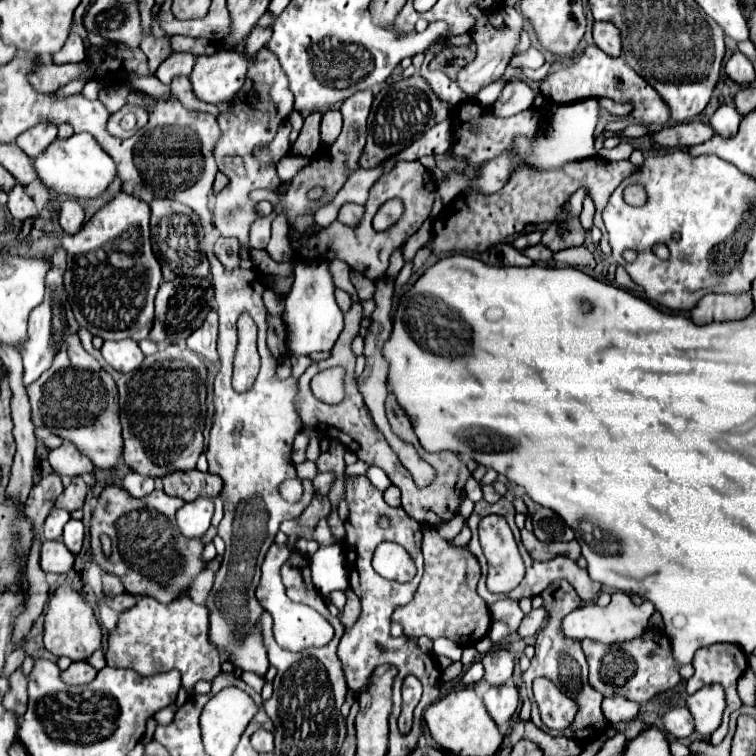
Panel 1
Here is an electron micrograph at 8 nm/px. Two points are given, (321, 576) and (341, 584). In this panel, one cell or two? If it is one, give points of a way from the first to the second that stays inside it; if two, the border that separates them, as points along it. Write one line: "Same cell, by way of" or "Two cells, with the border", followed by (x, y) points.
Same cell, by way of (331, 576)

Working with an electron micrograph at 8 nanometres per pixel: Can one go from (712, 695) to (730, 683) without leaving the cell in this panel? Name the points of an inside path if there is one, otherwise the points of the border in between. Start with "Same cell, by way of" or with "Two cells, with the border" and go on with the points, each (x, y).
Two cells, with the border (689, 695), (707, 685), (717, 684), (724, 687), (727, 706), (724, 710), (723, 720), (720, 727), (708, 740)

